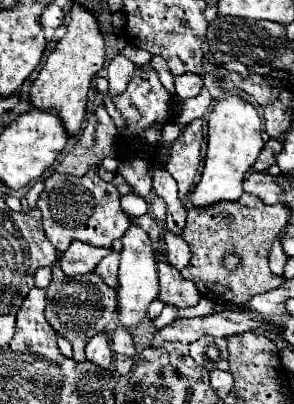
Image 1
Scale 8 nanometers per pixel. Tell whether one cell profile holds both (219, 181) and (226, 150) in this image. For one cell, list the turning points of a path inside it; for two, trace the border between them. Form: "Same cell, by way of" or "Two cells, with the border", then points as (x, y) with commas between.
Same cell, by way of (219, 166)

